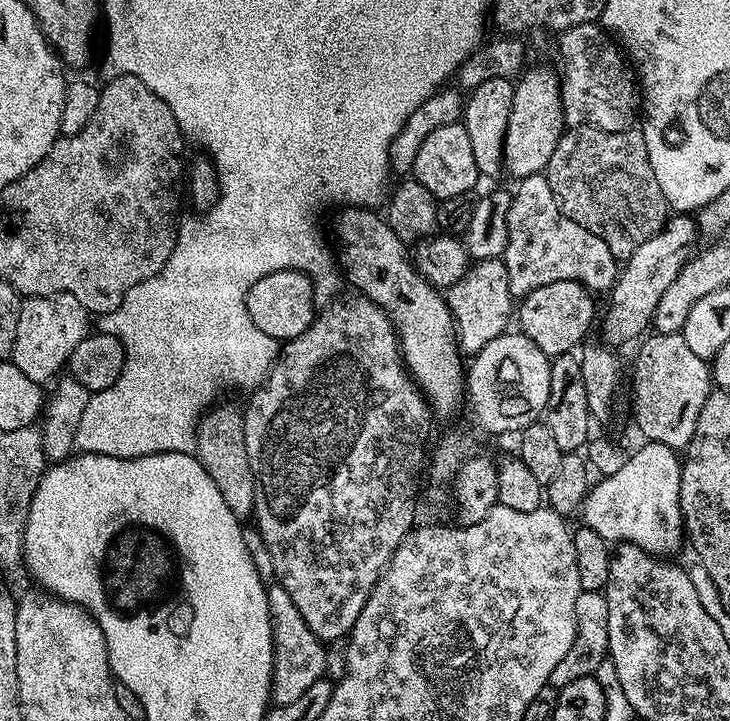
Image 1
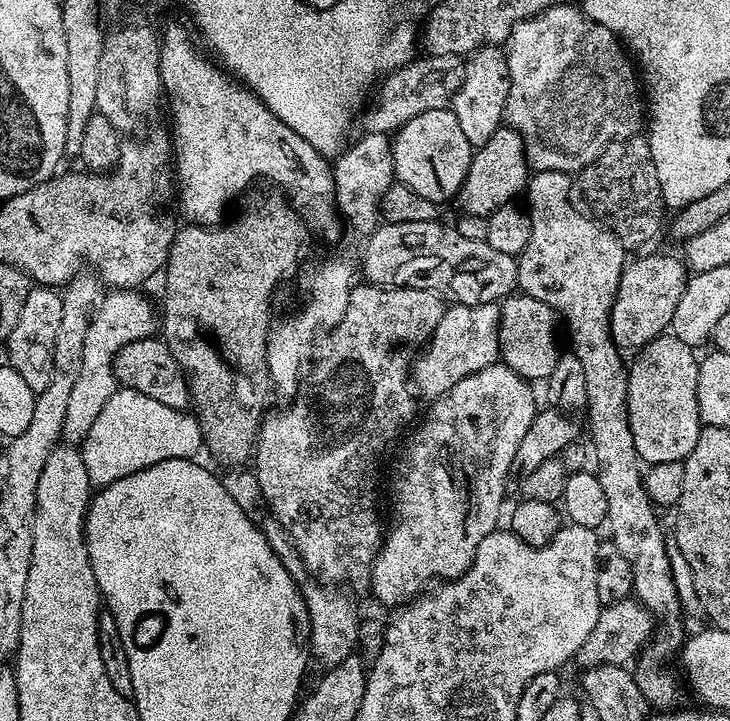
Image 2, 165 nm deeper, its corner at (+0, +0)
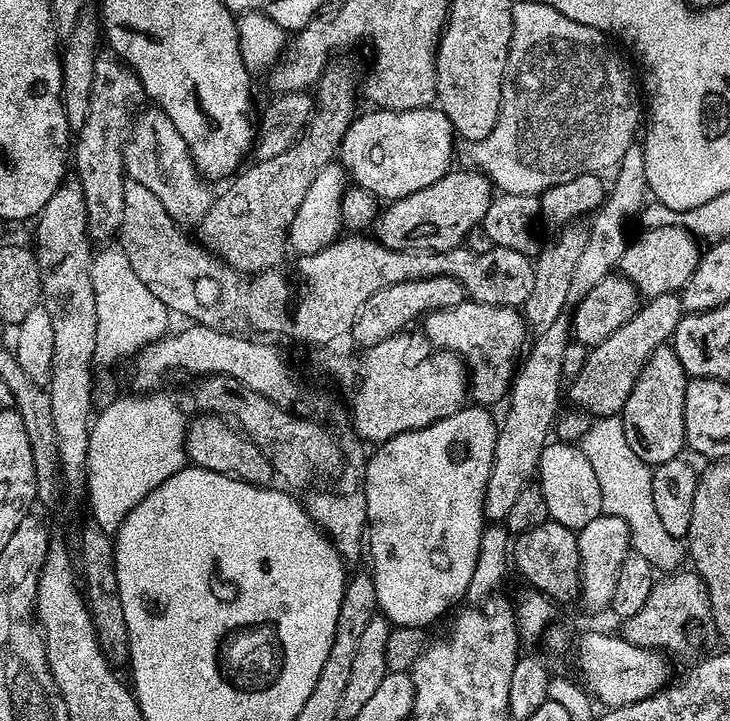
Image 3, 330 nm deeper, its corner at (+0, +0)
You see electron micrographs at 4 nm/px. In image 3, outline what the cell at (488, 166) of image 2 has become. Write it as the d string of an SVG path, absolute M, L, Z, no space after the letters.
M450 170L434 186L406 194L406 198L391 201L379 213L374 224L374 236L390 250L430 250L449 252L463 245L464 235L471 228L483 225L484 215L494 195L494 185L482 172Z

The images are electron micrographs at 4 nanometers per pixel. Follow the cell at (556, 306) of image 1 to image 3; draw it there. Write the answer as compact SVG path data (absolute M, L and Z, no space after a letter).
M465 298L453 308L427 313L423 317L423 324L423 335L427 336L433 346L456 353L464 362L470 377L470 396L477 405L493 406L492 404L498 403L500 399L503 401L509 395L514 365L525 351L524 339L530 336L523 315L515 307L480 304L476 300Z

